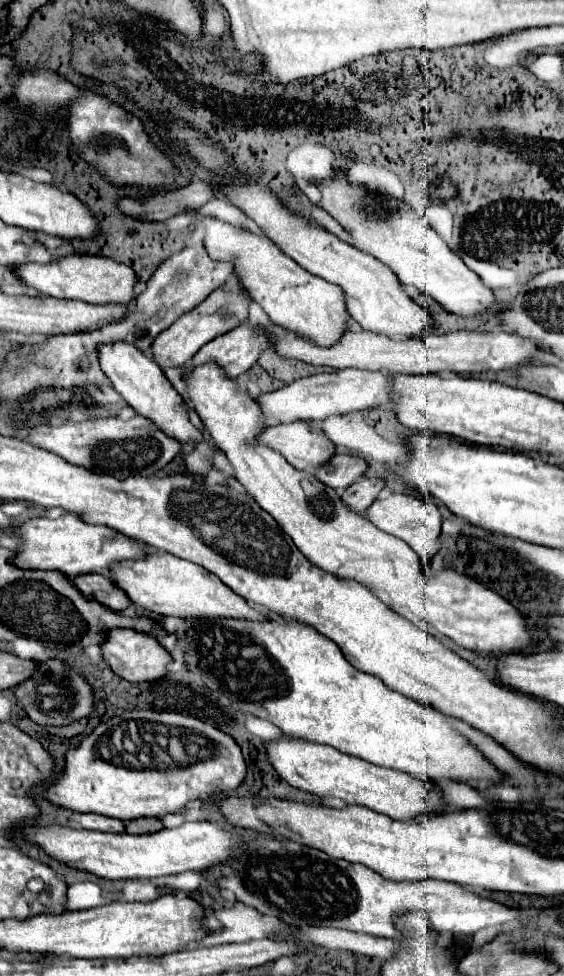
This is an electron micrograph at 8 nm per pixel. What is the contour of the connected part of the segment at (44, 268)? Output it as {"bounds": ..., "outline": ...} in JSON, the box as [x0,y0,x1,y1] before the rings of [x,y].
{"bounds":[12,254,136,304],"outline":[[[72,254],[62,256],[50,264],[26,262],[14,266],[12,272],[20,282],[34,288],[42,296],[66,298],[66,300],[82,300],[88,304],[134,304],[132,286],[136,284],[136,274],[130,266],[118,264],[112,258],[98,254]]]}

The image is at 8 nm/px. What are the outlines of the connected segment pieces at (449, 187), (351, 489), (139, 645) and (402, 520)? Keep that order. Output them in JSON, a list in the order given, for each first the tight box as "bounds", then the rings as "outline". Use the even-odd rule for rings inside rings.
[{"bounds":[432,180,456,200],"outline":[[[440,180],[440,184],[434,188],[434,192],[432,192],[432,196],[436,196],[436,198],[444,198],[444,200],[448,200],[448,198],[452,198],[452,196],[456,196],[456,188],[454,188],[454,184],[450,182],[450,180]]]},{"bounds":[342,478,384,512],"outline":[[[360,478],[342,492],[342,502],[354,512],[366,512],[366,508],[376,500],[384,482],[378,478]]]},{"bounds":[100,628,172,682],"outline":[[[114,628],[110,636],[106,636],[106,644],[100,644],[100,650],[104,654],[104,660],[112,668],[114,674],[128,682],[152,682],[166,674],[166,664],[172,660],[172,656],[156,642],[156,638],[134,632],[130,628]]]},{"bounds":[364,494,442,568],"outline":[[[390,494],[382,500],[376,500],[364,516],[366,516],[366,520],[370,520],[380,530],[404,540],[420,556],[424,568],[428,568],[428,564],[432,562],[432,558],[440,550],[440,522],[442,522],[442,516],[440,516],[440,512],[434,504],[428,504],[428,502],[424,502],[416,496],[410,496],[410,494]]]}]

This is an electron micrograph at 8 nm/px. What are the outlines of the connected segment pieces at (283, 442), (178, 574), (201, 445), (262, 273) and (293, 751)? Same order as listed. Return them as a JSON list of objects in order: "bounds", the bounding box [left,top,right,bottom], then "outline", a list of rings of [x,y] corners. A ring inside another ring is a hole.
[{"bounds":[258,422,334,472],"outline":[[[306,422],[268,426],[258,434],[258,444],[274,448],[288,464],[310,472],[334,456],[334,444],[320,432],[314,432]]]},{"bounds":[104,552,262,620],"outline":[[[148,552],[140,560],[122,560],[118,564],[110,564],[104,572],[130,596],[136,606],[142,606],[160,616],[184,616],[184,618],[208,618],[208,616],[224,616],[224,618],[246,618],[246,620],[262,620],[262,612],[254,610],[244,598],[234,594],[228,586],[224,586],[214,574],[198,568],[194,562],[182,560],[174,554],[166,552]]]},{"bounds":[98,342,214,474],"outline":[[[128,342],[100,344],[98,360],[100,360],[102,372],[110,378],[114,390],[138,414],[150,418],[158,428],[162,428],[162,432],[166,432],[168,436],[172,436],[180,442],[188,442],[188,440],[196,442],[196,448],[186,452],[186,468],[190,474],[208,474],[212,470],[212,456],[214,456],[210,440],[206,438],[206,434],[202,430],[198,430],[196,426],[190,424],[188,414],[186,414],[186,410],[188,410],[186,402],[180,398],[180,394],[174,390],[174,386],[170,386],[170,380],[164,376],[164,372],[150,358],[146,358],[136,346],[132,346]]]},{"bounds":[190,210,348,346],"outline":[[[194,210],[192,214],[196,218],[190,228],[196,230],[204,226],[204,248],[208,256],[218,262],[232,262],[240,286],[256,304],[262,306],[262,310],[274,324],[306,336],[318,346],[332,346],[340,340],[342,332],[346,332],[348,312],[342,290],[336,284],[318,280],[318,276],[312,276],[304,268],[300,268],[292,258],[284,256],[274,246],[274,242],[266,240],[266,236],[248,232],[214,216],[204,216],[198,210]]]},{"bounds":[264,736,446,820],"outline":[[[284,736],[278,740],[264,742],[264,748],[270,766],[278,772],[282,780],[286,780],[294,788],[316,794],[320,798],[334,796],[344,800],[346,804],[366,806],[374,812],[386,814],[396,820],[412,820],[420,814],[440,812],[446,808],[440,794],[434,800],[430,798],[426,782],[406,776],[402,772],[378,768],[376,764],[366,764],[366,760],[358,760],[356,756],[346,756],[336,748],[326,748],[324,744],[314,744],[310,740]]]}]

